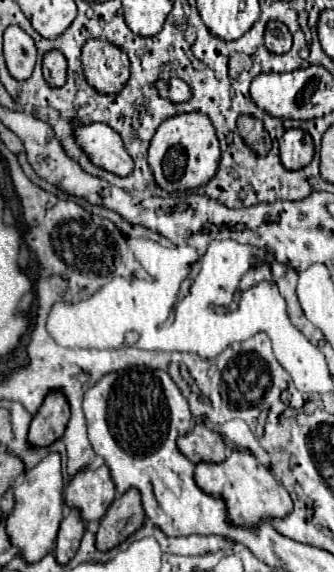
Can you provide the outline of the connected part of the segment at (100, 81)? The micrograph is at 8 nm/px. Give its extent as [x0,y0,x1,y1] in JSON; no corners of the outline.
[82,39,130,93]

